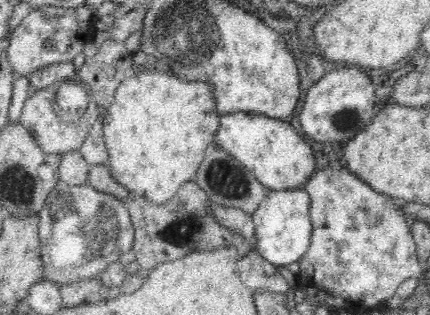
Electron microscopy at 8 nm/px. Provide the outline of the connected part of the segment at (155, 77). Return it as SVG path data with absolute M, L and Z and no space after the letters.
M157 68L135 73L121 81L115 89L113 100L106 108L102 123L112 178L128 191L141 194L149 202L162 205L171 201L181 185L195 179L207 149L216 139L219 116L213 84L209 82L181 81L171 71L159 71Z

